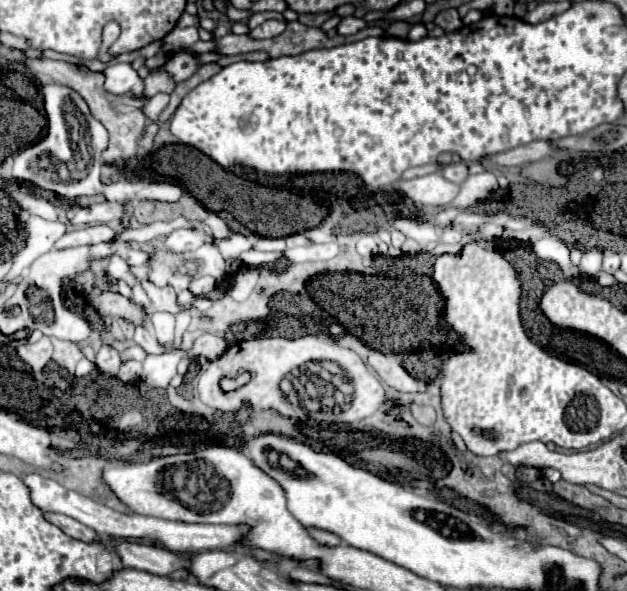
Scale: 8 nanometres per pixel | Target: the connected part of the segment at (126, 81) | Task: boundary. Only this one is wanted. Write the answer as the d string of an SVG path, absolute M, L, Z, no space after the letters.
M113 64L103 70L105 74L105 88L111 94L131 94L135 98L141 98L145 92L145 84L137 70L131 64Z

